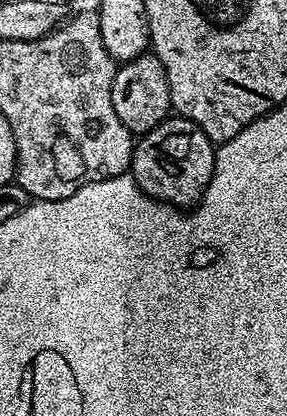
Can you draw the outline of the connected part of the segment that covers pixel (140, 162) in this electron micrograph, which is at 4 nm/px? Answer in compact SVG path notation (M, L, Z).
M171 115L136 140L129 172L145 195L166 201L168 205L191 207L202 199L213 175L215 151L216 146L207 138L205 131L197 127L197 123Z

